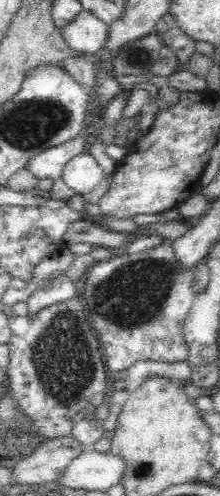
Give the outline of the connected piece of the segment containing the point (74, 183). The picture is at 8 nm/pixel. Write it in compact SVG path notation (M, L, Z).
M87 152L67 162L63 167L61 178L71 190L85 197L92 190L103 187L105 183L105 176L99 163Z

